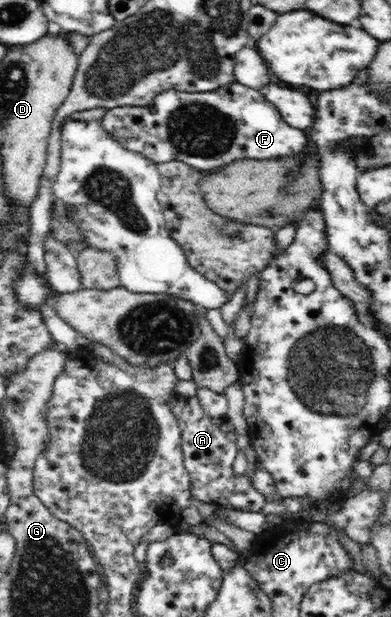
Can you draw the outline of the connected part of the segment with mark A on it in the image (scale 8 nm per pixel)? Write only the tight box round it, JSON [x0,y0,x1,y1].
[178,396,268,512]

